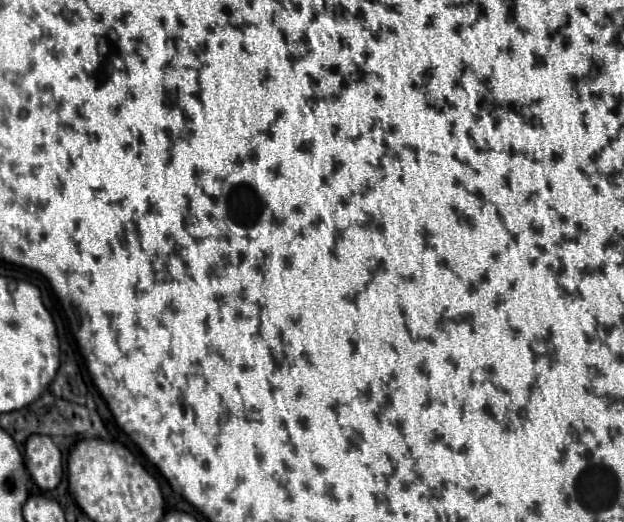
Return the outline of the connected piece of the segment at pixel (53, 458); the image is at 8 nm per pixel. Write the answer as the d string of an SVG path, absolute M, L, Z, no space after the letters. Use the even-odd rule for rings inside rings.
M31 435L25 443L25 465L43 491L53 491L63 477L61 451L47 435Z

